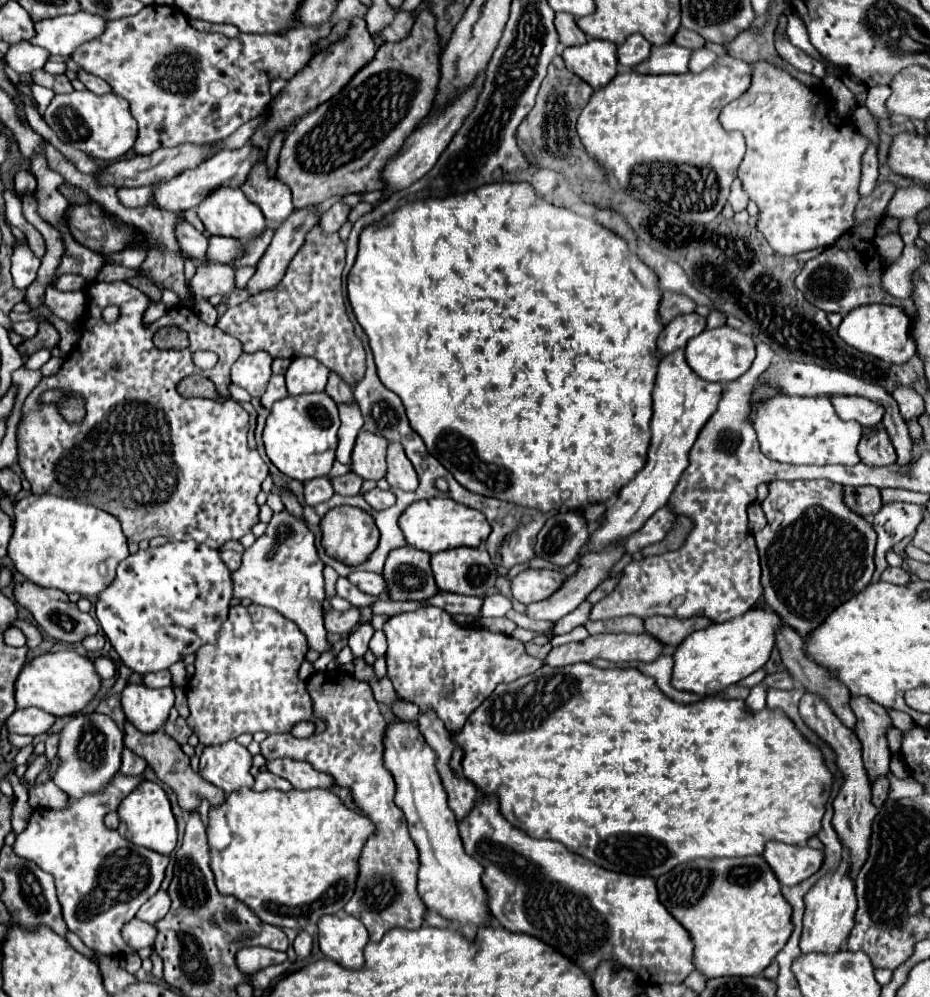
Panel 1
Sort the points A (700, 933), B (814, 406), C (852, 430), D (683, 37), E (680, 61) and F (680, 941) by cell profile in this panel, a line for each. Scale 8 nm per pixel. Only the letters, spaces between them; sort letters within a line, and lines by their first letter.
A
B C
D
E
F

